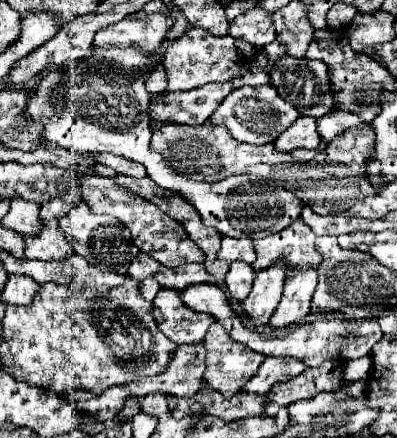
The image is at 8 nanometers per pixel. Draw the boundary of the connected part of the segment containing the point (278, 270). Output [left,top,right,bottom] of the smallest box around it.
[242,260,286,324]

